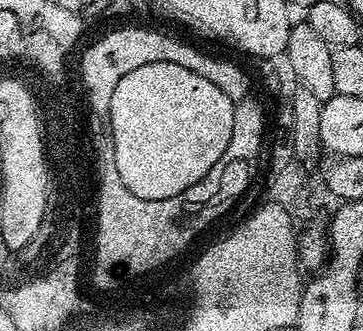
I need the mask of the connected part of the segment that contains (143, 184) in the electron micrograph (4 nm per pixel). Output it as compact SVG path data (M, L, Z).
M169 63L141 65L133 73L125 73L113 89L111 102L111 136L115 146L117 171L123 171L127 187L139 195L175 195L179 187L197 183L225 153L233 136L235 103L217 89L216 85L199 77L190 69Z

